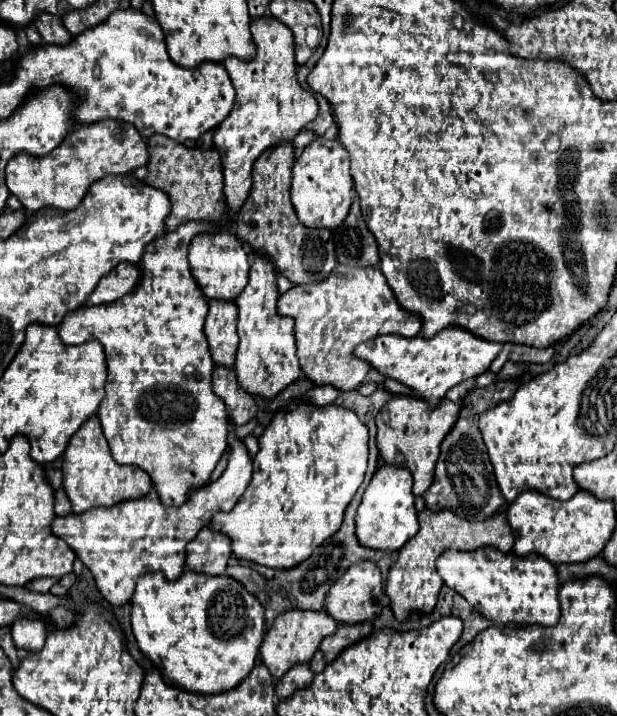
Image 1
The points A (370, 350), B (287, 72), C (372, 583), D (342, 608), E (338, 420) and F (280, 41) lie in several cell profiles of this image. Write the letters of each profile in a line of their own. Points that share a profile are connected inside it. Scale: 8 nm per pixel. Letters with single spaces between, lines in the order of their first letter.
A
B F
C D
E

